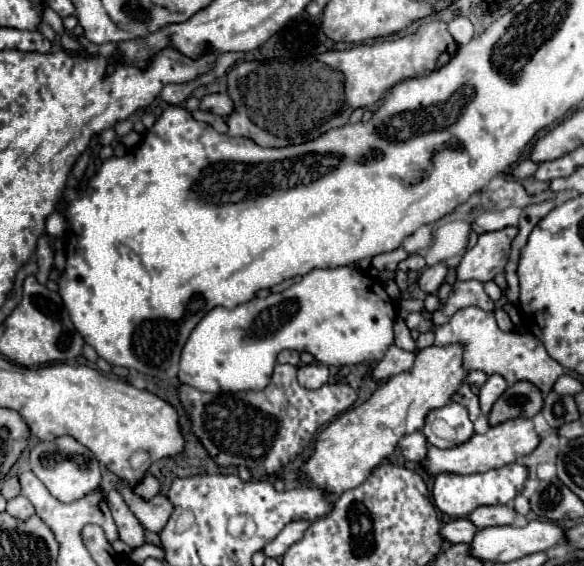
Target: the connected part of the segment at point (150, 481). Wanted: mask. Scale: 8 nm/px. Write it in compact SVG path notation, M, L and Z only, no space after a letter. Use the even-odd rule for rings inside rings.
M146 475L136 487L134 487L134 493L138 497L142 497L144 501L148 501L150 497L156 497L160 493L160 481L154 477L154 475Z

